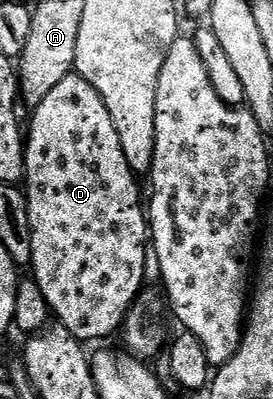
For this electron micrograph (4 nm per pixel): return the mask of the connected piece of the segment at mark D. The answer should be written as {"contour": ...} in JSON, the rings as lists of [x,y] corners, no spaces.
{"contour":[[[74,71],[74,72],[72,72],[72,74],[70,74],[70,75],[69,75],[69,77],[67,77],[67,78],[66,78],[66,79],[62,79],[62,83],[58,83],[58,87],[54,87],[54,91],[50,91],[50,95],[46,95],[46,99],[42,99],[42,103],[38,103],[38,104],[37,104],[37,105],[36,105],[36,106],[34,106],[34,108],[33,108],[33,109],[32,109],[32,110],[31,110],[31,113],[32,113],[32,122],[30,122],[30,123],[29,123],[29,125],[28,125],[28,122],[27,122],[27,125],[26,125],[26,144],[25,144],[25,147],[24,147],[24,162],[25,162],[25,163],[26,163],[26,171],[25,171],[25,172],[24,172],[24,181],[25,181],[25,182],[26,182],[26,196],[27,196],[27,198],[28,198],[28,210],[29,210],[29,211],[30,211],[30,231],[31,231],[31,232],[32,232],[32,264],[31,264],[31,266],[30,266],[30,272],[32,272],[32,273],[31,273],[31,276],[32,276],[32,277],[33,277],[33,278],[34,278],[34,279],[35,279],[35,281],[36,281],[36,282],[37,282],[37,283],[38,283],[38,287],[42,287],[42,295],[46,295],[46,303],[47,303],[47,304],[48,304],[48,306],[49,306],[49,307],[50,307],[50,311],[51,311],[51,312],[52,312],[52,317],[53,317],[53,318],[55,318],[55,320],[56,320],[56,321],[57,321],[57,322],[58,322],[58,324],[60,324],[60,325],[61,325],[61,326],[62,326],[62,327],[63,327],[63,328],[64,328],[64,329],[65,329],[65,330],[66,330],[66,331],[70,331],[70,335],[74,335],[74,336],[75,336],[75,337],[76,337],[76,340],[77,340],[77,341],[79,341],[79,342],[81,342],[81,343],[89,343],[89,342],[88,342],[88,341],[100,341],[100,340],[102,340],[102,339],[103,339],[103,337],[108,337],[108,336],[110,336],[110,335],[111,335],[111,333],[112,333],[112,332],[114,332],[114,331],[115,331],[115,329],[116,329],[116,332],[117,332],[117,330],[119,330],[119,329],[120,329],[120,328],[121,328],[121,326],[123,326],[123,324],[124,324],[124,319],[125,319],[125,317],[127,317],[127,316],[128,316],[128,312],[129,312],[129,311],[130,311],[130,310],[132,310],[132,305],[133,305],[133,303],[134,303],[134,302],[135,302],[135,301],[136,301],[136,297],[137,297],[137,296],[138,296],[138,294],[139,294],[139,293],[140,293],[140,292],[142,292],[142,290],[143,290],[143,289],[144,289],[144,288],[145,288],[145,285],[146,285],[146,278],[145,278],[145,275],[144,275],[144,264],[145,264],[145,263],[146,263],[146,255],[147,255],[147,254],[148,254],[148,252],[149,252],[149,251],[150,251],[150,226],[149,226],[149,224],[148,224],[148,218],[147,218],[147,216],[146,216],[146,209],[145,209],[145,206],[144,206],[144,205],[143,205],[143,204],[142,204],[142,197],[141,197],[141,201],[140,201],[140,185],[139,185],[139,183],[138,183],[138,182],[136,182],[136,181],[139,181],[139,180],[138,180],[138,177],[137,177],[137,174],[135,174],[135,173],[133,173],[133,172],[132,172],[132,168],[131,168],[131,167],[130,167],[130,163],[126,163],[126,155],[122,155],[122,143],[118,143],[118,131],[114,131],[114,119],[110,119],[110,111],[106,111],[106,103],[102,103],[102,95],[98,95],[98,91],[94,91],[94,87],[90,87],[90,83],[86,83],[86,79],[82,79],[82,78],[81,78],[81,77],[80,77],[80,74],[79,74],[79,73],[77,73],[77,72],[75,72],[75,71]]]}

